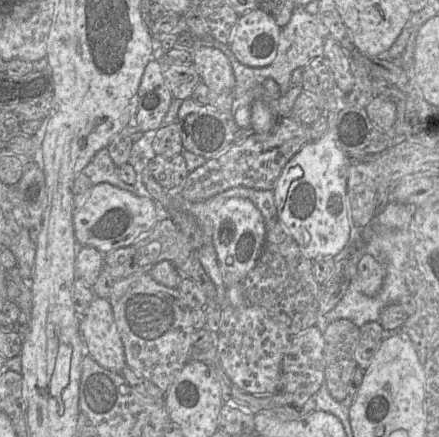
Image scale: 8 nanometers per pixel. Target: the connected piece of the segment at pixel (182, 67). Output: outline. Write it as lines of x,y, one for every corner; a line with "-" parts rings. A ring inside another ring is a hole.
166,55
159,60
162,73
174,98
191,98
196,85
202,81
194,64
174,63

